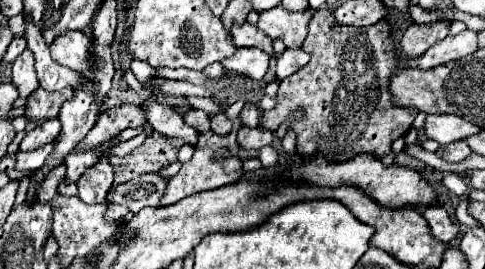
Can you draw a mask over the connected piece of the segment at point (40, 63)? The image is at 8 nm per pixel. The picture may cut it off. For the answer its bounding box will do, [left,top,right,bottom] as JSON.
[25,16,93,92]

